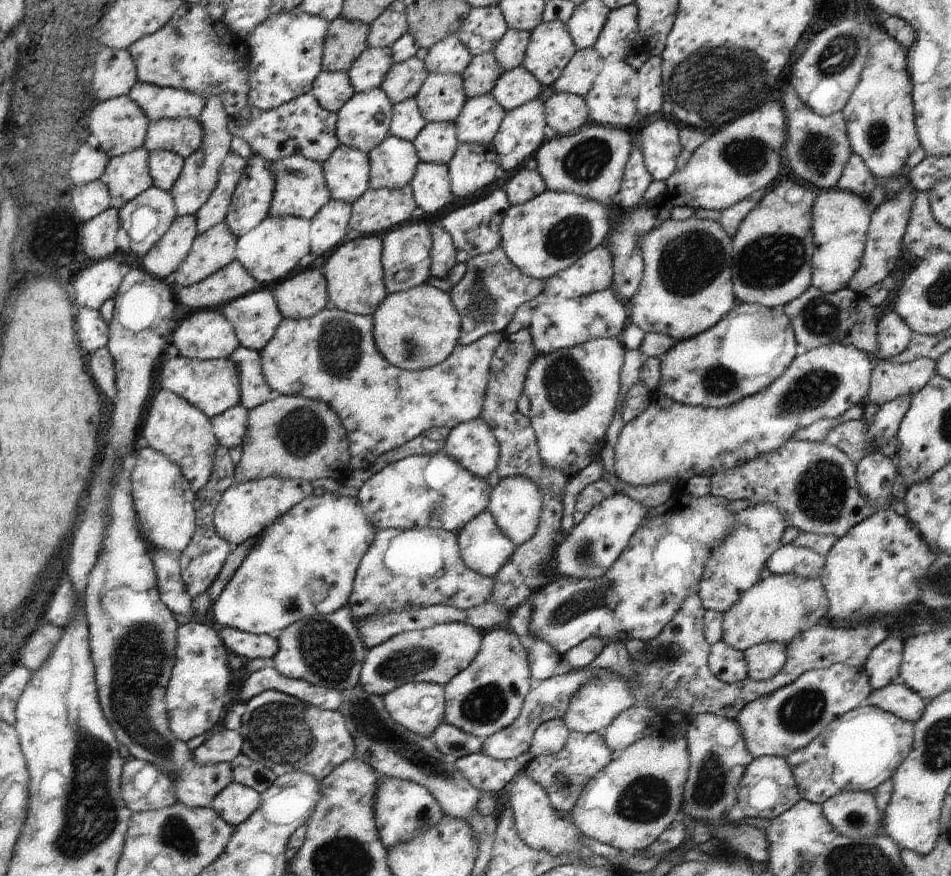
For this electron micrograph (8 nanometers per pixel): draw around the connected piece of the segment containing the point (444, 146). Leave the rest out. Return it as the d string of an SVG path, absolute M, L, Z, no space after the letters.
M426 123L413 145L418 158L425 163L447 165L458 146L454 123Z

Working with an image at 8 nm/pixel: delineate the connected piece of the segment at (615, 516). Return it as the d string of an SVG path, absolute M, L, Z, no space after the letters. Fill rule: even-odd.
M618 493L598 503L570 533L559 537L553 552L558 574L573 579L599 579L620 558L648 510L633 498Z

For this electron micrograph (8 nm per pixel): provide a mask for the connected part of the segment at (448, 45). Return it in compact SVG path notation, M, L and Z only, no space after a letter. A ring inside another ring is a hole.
M448 35L428 49L423 59L429 73L460 75L467 69L471 54L455 35Z

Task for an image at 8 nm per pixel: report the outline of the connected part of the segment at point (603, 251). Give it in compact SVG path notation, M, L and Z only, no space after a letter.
M604 243L581 256L572 266L547 279L542 295L556 295L565 299L586 296L590 293L610 289L613 286L613 260L608 244Z

